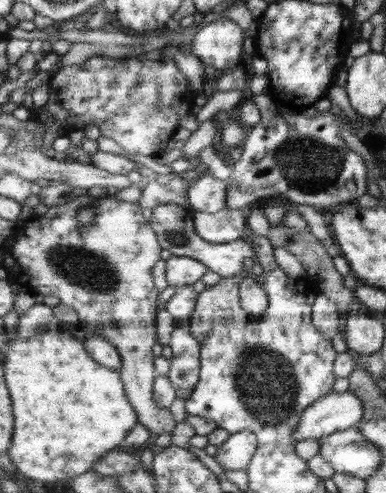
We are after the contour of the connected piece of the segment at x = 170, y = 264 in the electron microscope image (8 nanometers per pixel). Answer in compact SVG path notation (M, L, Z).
M172 255L166 261L166 280L170 286L181 287L198 282L208 271L208 268L190 257Z

